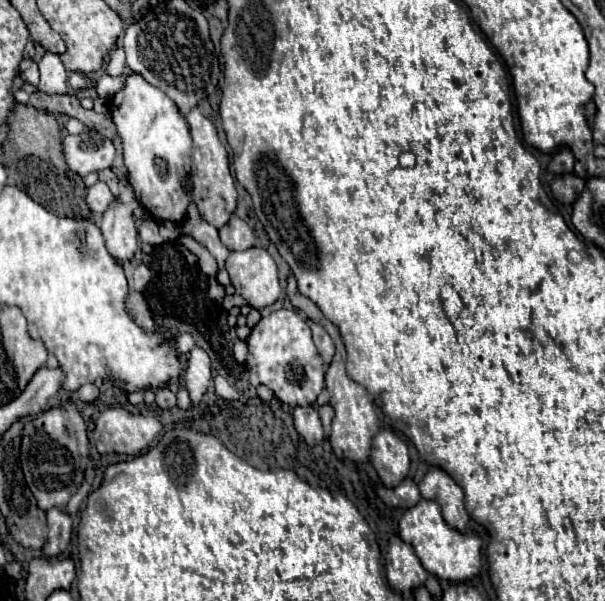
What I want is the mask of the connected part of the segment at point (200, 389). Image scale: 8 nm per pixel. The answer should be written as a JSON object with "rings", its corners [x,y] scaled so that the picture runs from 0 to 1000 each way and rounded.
{"rings":[[[324,577],[314,584],[314,607],[307,614],[307,647],[314,654],[314,664],[317,664],[317,674],[327,674],[340,644],[344,644],[344,634],[350,627],[350,611],[347,611],[347,594],[344,587],[334,581],[334,577]]]}

